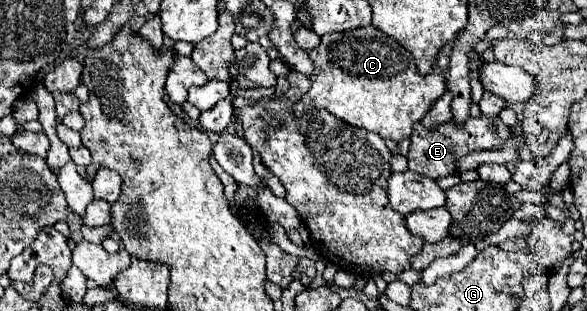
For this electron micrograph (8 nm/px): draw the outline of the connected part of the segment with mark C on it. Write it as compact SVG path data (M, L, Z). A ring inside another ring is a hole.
M373 25L327 33L309 57L313 61L313 73L309 77L311 89L294 104L294 113L304 114L308 105L327 109L341 121L373 131L395 143L411 137L413 123L421 121L431 103L445 93L441 73L433 71L421 77L411 53L397 41L389 43L385 33Z

